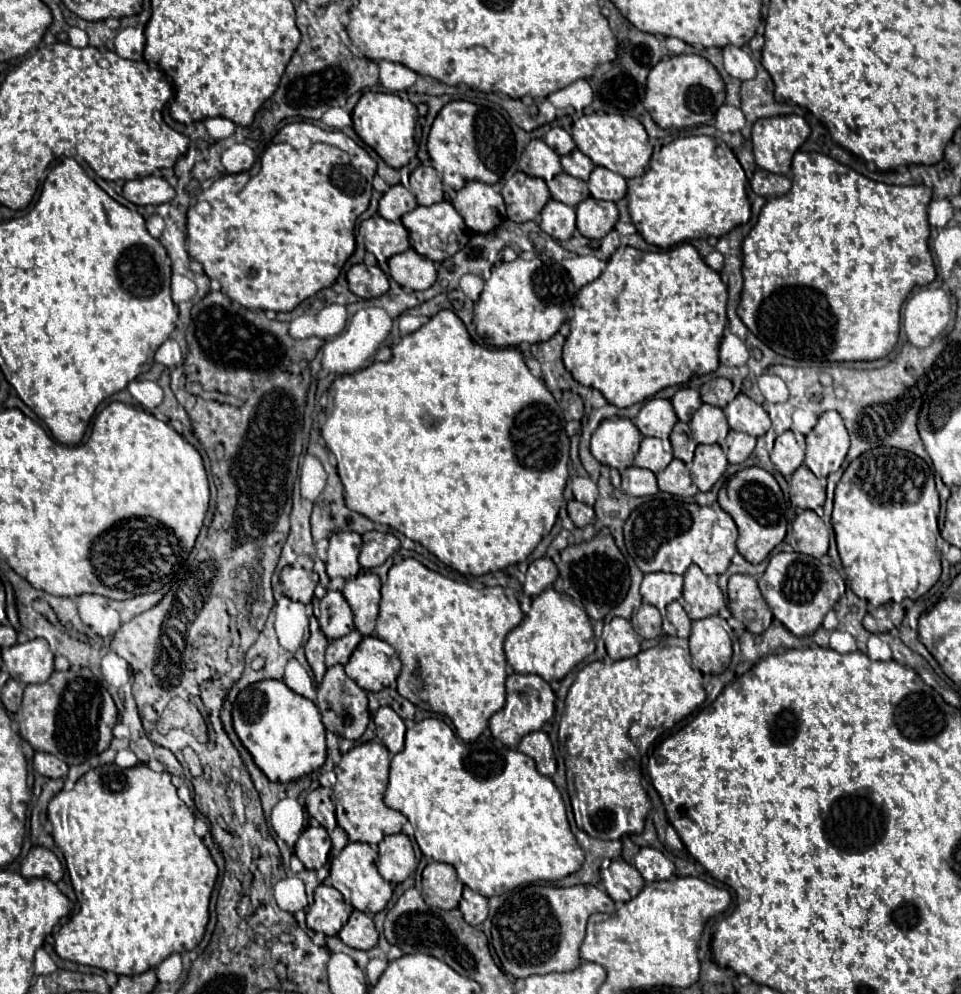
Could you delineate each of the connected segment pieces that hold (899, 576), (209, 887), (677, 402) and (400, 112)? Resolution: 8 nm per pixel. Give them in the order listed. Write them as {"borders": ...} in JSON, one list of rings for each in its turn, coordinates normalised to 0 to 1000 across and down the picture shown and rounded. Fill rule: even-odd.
{"borders":[[[[931,450],[906,452],[883,466],[868,495],[865,519],[871,554],[881,576],[886,595],[915,611],[923,605],[938,607],[942,601],[956,603],[979,580],[979,564],[973,548],[977,536],[978,502],[967,468],[952,456]]],[[[103,770],[91,776],[74,796],[63,796],[53,804],[51,826],[82,906],[82,919],[57,941],[56,955],[61,963],[122,981],[145,981],[161,975],[178,959],[205,953],[217,927],[217,904],[226,884],[226,870],[203,840],[203,822],[186,804],[174,776],[161,778],[153,770],[136,774]]],[[[711,389],[711,391],[707,391],[707,393],[698,399],[698,405],[700,405],[700,409],[702,409],[704,420],[707,420],[709,424],[717,426],[719,420],[721,420],[721,415],[729,409],[732,403],[729,403],[729,397],[727,397],[725,391]]],[[[378,94],[374,104],[367,110],[367,130],[374,140],[390,150],[390,154],[405,166],[405,168],[421,168],[428,158],[434,154],[432,142],[432,124],[434,124],[434,110],[426,100],[417,100],[409,94]]]]}

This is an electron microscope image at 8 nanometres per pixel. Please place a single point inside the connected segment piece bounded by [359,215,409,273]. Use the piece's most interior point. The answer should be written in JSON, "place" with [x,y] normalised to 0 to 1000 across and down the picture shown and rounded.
{"place":[399,239]}

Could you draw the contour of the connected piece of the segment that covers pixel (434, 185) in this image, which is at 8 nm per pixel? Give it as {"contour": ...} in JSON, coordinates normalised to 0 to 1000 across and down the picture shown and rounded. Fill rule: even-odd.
{"contour":[[[436,166],[428,174],[426,192],[434,198],[436,206],[451,206],[461,202],[461,184],[457,174],[448,166]]]}

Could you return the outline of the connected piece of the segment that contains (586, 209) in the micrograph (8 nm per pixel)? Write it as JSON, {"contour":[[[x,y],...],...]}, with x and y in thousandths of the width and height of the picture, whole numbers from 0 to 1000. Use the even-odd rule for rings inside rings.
{"contour":[[[611,198],[600,208],[600,230],[611,240],[627,240],[642,224],[644,214],[640,204]]]}

